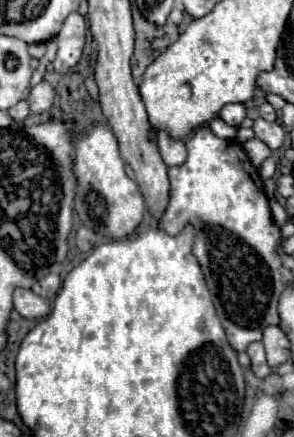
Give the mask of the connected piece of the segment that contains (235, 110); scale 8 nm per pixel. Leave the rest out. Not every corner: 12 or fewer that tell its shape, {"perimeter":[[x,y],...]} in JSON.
{"perimeter":[[226,104],[218,116],[230,126],[246,118],[244,104]]}

